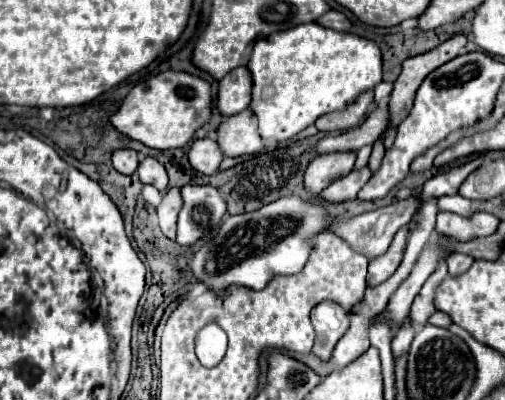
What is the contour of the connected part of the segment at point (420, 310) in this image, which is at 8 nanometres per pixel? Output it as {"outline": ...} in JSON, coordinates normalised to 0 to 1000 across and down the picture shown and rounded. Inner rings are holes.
{"outline":[[[869,655],[869,665],[861,670],[861,680],[846,695],[846,705],[838,710],[834,730],[822,740],[818,750],[818,765],[814,765],[814,805],[822,820],[834,820],[846,810],[846,795],[861,780],[861,765],[857,765],[857,735],[861,735],[861,720],[869,715],[869,705],[877,705],[885,695],[885,660],[881,655]]]}

